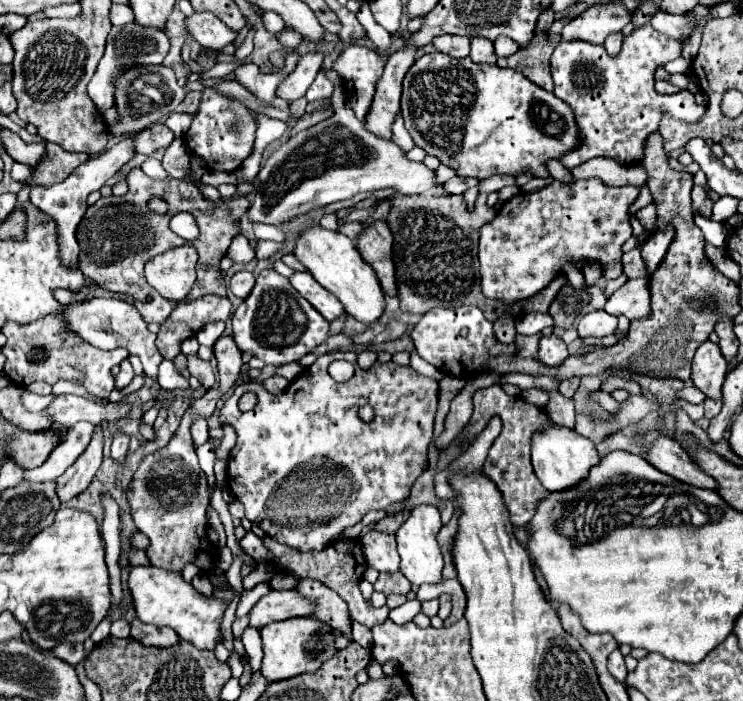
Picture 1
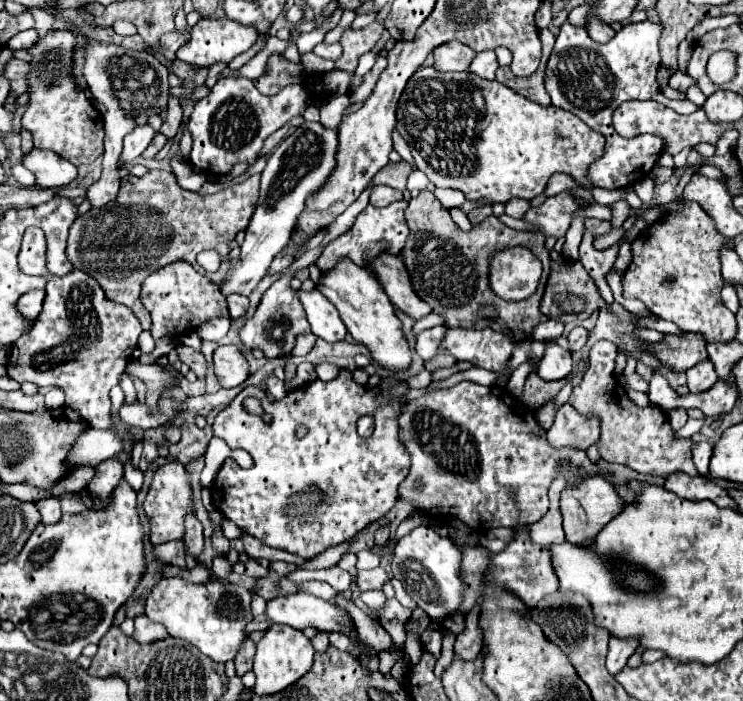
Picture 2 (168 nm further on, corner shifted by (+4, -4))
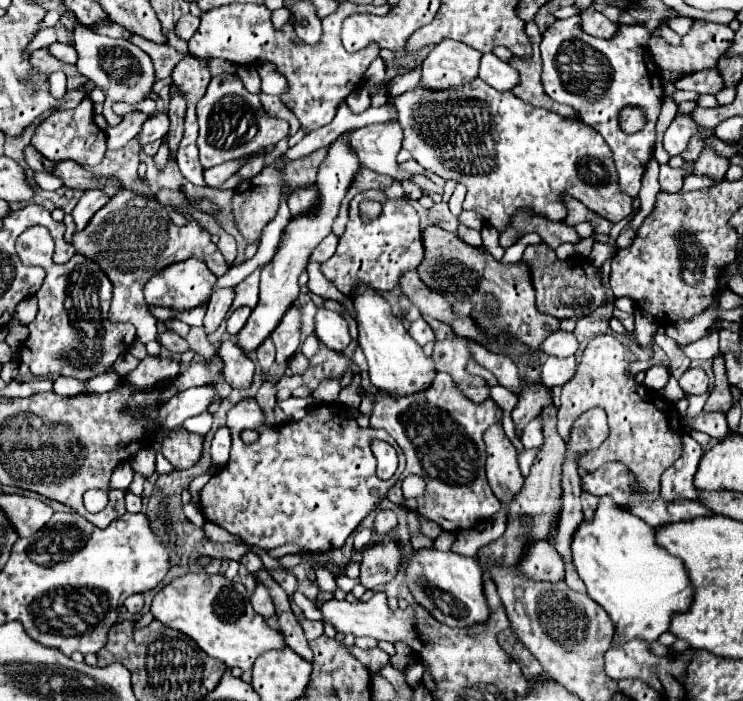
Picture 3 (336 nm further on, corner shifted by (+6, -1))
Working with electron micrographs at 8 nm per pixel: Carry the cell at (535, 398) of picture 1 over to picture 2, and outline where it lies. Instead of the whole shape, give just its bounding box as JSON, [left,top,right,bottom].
[547,402,599,450]

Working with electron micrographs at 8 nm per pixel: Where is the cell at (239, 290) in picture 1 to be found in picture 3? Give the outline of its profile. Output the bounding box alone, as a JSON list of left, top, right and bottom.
[227,307,251,335]

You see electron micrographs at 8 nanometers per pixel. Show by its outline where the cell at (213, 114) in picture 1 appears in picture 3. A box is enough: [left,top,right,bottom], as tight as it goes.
[197,75,289,169]

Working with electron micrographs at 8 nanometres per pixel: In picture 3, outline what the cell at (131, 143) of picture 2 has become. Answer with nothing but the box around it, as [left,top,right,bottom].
[139,113,169,145]

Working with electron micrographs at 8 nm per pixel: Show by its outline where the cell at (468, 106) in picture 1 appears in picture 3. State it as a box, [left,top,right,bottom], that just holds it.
[395,77,633,233]

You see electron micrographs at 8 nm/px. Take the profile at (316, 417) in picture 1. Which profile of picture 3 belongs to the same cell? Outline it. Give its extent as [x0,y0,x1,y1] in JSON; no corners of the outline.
[199,399,405,553]

